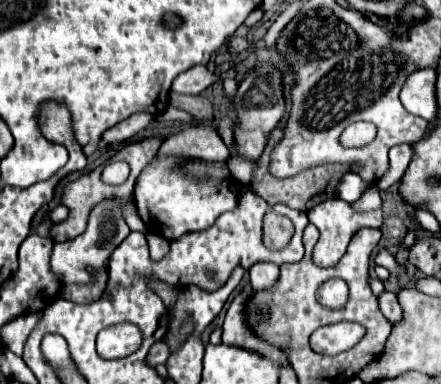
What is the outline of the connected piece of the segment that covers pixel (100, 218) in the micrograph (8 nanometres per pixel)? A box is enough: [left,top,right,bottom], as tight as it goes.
[52,200,130,284]

